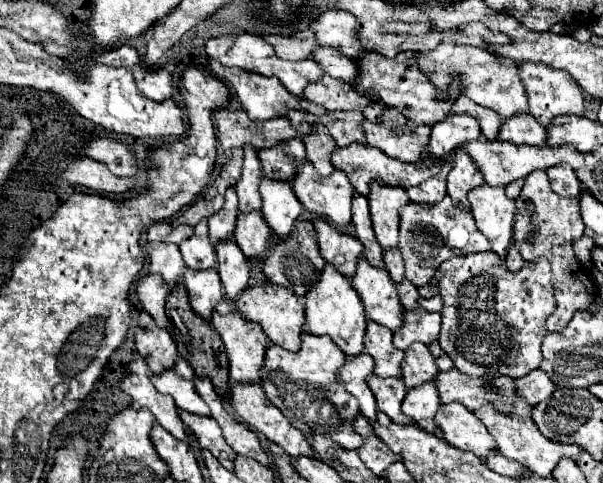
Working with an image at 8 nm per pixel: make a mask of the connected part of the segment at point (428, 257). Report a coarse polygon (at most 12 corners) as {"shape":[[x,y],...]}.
{"shape":[[448,196],[402,208],[406,278],[430,284],[452,256],[490,250]]}

